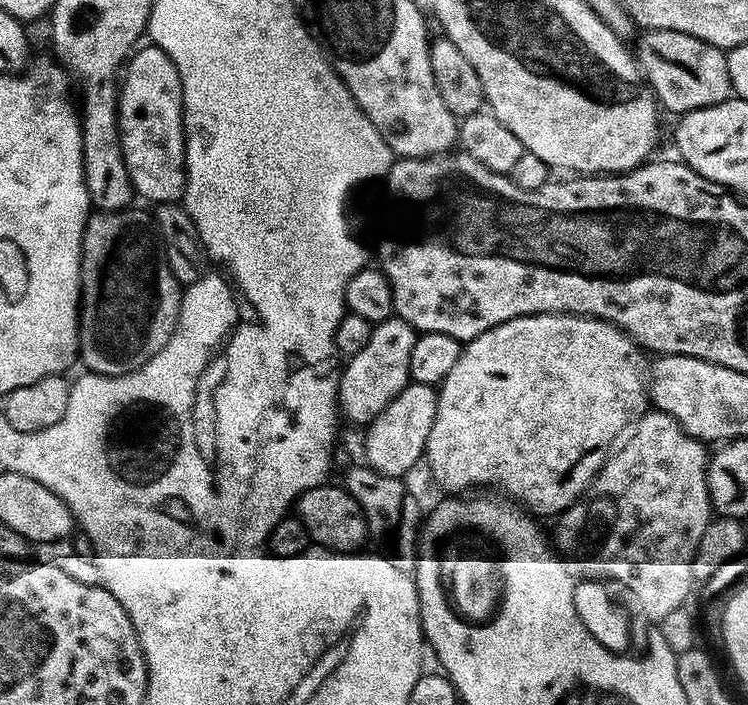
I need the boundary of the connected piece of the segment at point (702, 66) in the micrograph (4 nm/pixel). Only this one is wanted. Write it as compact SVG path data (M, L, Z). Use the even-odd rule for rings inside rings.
M649 28L639 35L640 41L634 47L634 55L663 111L665 108L668 112L683 114L729 99L732 83L725 49L710 46L710 42L702 42L678 30Z

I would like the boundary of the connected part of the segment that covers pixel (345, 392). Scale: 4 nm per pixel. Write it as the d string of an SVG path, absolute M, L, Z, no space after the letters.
M389 318L375 325L370 342L347 361L338 376L338 408L356 424L367 425L410 383L410 350L418 333L404 320Z

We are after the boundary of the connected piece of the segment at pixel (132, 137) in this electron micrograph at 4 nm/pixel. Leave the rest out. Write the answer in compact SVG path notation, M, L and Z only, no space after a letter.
M155 46L137 47L129 55L122 72L122 83L118 88L118 123L120 145L126 162L128 177L137 197L145 196L156 204L171 204L179 201L189 181L184 168L184 95L182 78L178 66L161 48Z

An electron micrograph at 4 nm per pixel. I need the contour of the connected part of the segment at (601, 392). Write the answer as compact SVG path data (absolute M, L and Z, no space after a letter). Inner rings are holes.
M567 312L519 316L510 322L502 322L488 332L483 332L478 338L467 341L463 345L458 362L454 362L454 370L450 370L450 374L438 388L440 401L436 407L434 426L430 430L426 449L426 464L428 460L428 468L432 471L433 478L448 492L464 492L475 484L500 484L506 495L517 500L513 500L517 505L525 509L533 508L528 510L537 517L555 517L565 512L592 483L596 473L604 465L606 453L613 447L612 439L624 427L627 429L645 411L646 376L645 373L644 376L640 373L636 352L638 353L637 345L621 328L616 328L606 320L596 320L593 316L570 316Z

